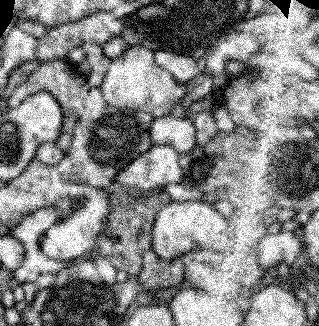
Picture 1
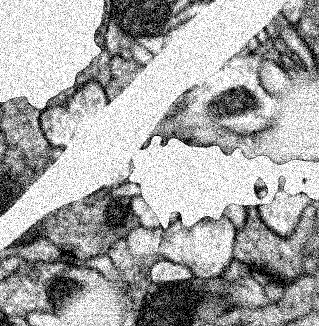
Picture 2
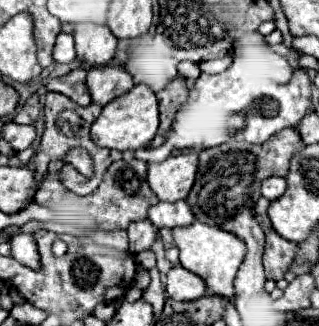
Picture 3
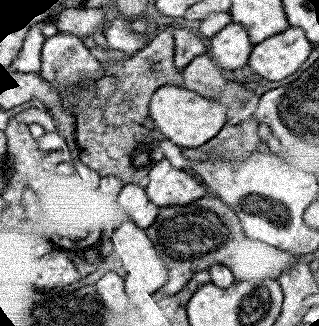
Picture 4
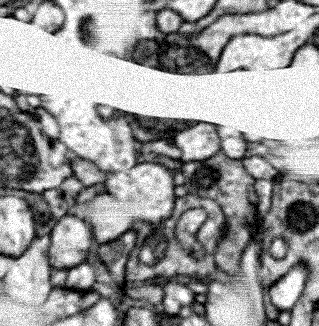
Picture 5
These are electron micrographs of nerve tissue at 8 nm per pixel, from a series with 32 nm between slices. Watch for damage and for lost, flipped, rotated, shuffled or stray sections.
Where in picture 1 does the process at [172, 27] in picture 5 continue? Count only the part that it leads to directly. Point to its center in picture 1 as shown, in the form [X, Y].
[48, 153]

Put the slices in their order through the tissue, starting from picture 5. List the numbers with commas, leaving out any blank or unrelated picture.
5, 3, 4, 2, 1

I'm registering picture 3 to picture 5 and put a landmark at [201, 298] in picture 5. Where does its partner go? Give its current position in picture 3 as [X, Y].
[12, 164]

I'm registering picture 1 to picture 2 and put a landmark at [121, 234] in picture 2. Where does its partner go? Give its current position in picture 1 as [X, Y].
[199, 149]

